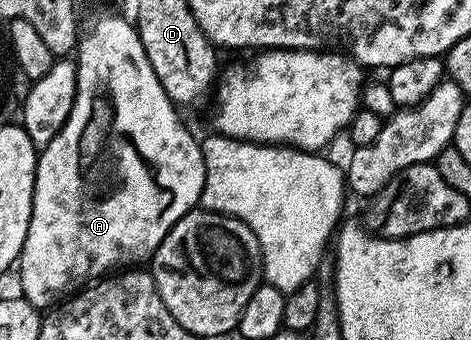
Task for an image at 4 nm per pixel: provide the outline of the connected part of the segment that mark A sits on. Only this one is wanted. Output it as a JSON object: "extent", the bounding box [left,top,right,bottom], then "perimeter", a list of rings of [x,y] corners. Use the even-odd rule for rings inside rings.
{"extent":[16,16,206,310],"perimeter":[[[98,16],[90,29],[81,33],[76,49],[76,63],[78,77],[76,78],[75,102],[68,114],[63,128],[46,148],[38,153],[38,165],[34,175],[34,197],[32,198],[32,218],[28,222],[28,238],[24,238],[22,254],[18,257],[16,273],[22,283],[21,295],[33,308],[50,310],[59,302],[67,299],[71,294],[79,291],[83,286],[113,273],[115,270],[126,270],[131,266],[142,264],[153,257],[155,250],[164,242],[164,238],[172,230],[176,221],[191,211],[201,201],[206,171],[202,157],[202,145],[188,129],[182,125],[178,117],[179,109],[168,98],[164,86],[160,86],[160,78],[156,78],[156,70],[152,70],[152,62],[148,62],[148,54],[144,54],[142,40],[138,36],[137,27],[130,24],[122,16]]]}

